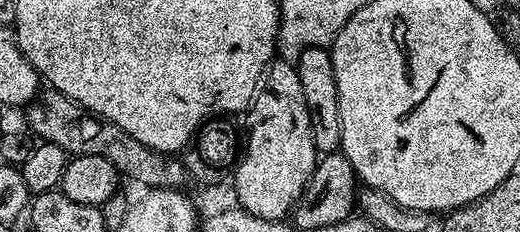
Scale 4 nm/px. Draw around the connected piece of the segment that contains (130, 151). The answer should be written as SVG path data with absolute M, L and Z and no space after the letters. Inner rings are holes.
M44 88L35 100L26 106L25 113L27 113L28 125L26 128L36 138L39 136L40 142L56 144L71 157L101 155L101 159L109 159L109 163L113 163L113 167L117 167L119 174L126 180L128 177L129 180L144 185L142 187L144 190L182 190L183 184L189 181L186 168L178 156L153 151L149 147L145 147L145 143L137 143L137 139L133 139L133 135L121 131L121 127L104 123L95 114L81 109L78 103L69 99L65 94L59 93L56 89Z

